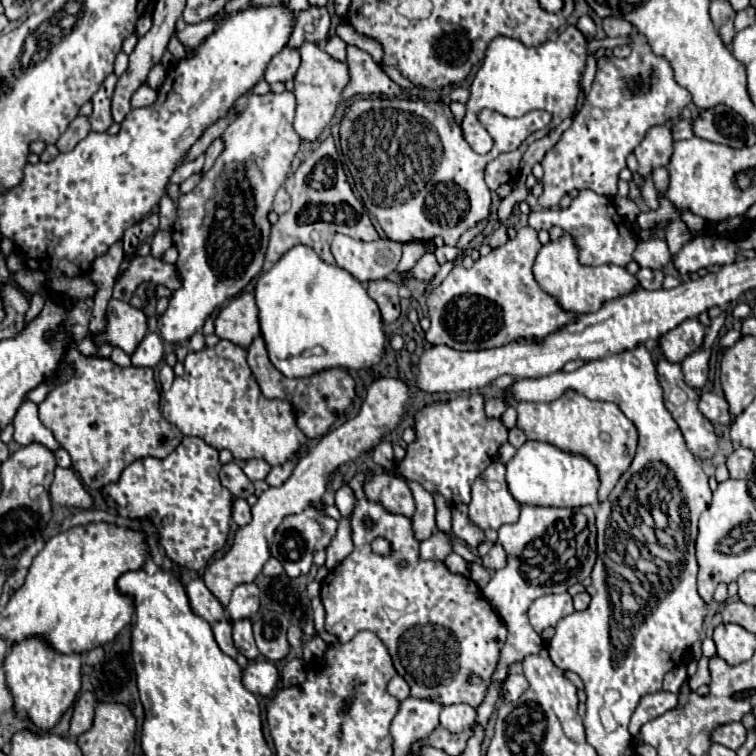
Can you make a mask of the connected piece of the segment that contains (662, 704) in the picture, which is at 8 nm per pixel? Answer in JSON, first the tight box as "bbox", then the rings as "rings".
{"bbox":[630,690,678,738],"rings":[[[660,690],[660,692],[656,692],[656,694],[644,696],[644,698],[640,700],[634,716],[632,716],[630,734],[636,738],[638,732],[640,732],[640,728],[642,728],[646,722],[654,720],[656,716],[662,716],[664,712],[668,712],[668,710],[672,710],[672,708],[676,708],[676,706],[678,706],[678,694],[672,694],[672,692]]]}

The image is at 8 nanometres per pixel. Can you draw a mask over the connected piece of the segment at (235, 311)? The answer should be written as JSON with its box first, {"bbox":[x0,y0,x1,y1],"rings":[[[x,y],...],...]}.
{"bbox":[214,292,260,348],"rings":[[[244,292],[234,300],[230,300],[230,304],[218,312],[214,326],[216,336],[220,340],[230,340],[242,348],[248,348],[250,342],[260,334],[254,294]]]}

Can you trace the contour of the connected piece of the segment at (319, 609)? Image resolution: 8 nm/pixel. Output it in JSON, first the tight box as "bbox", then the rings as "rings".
{"bbox":[311,597,325,632],"rings":[[[316,597],[311,601],[311,608],[313,611],[314,627],[319,632],[321,629],[324,629],[325,622],[325,610],[319,597]]]}

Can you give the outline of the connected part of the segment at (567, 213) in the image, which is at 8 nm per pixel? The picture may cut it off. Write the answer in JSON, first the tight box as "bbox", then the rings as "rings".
{"bbox":[528,190,638,266],"rings":[[[580,190],[580,194],[572,200],[570,208],[566,210],[548,208],[540,212],[532,212],[528,224],[536,230],[550,230],[552,226],[564,228],[564,232],[574,236],[580,248],[580,262],[586,266],[600,266],[600,264],[628,266],[632,262],[632,252],[636,250],[638,244],[630,224],[616,212],[614,202],[592,190]]]}

